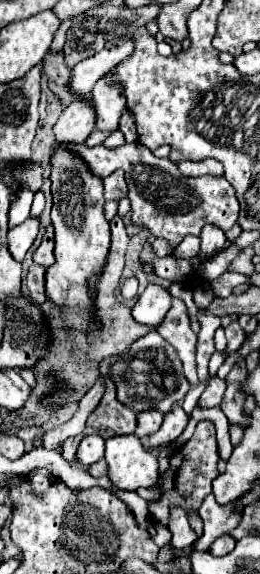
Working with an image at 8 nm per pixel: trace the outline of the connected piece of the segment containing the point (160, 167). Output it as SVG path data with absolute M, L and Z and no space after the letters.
M134 142L124 144L120 148L108 150L104 146L88 148L84 144L76 144L74 152L86 160L92 174L98 178L106 178L116 168L122 168L128 178L128 198L132 202L132 222L148 228L156 238L166 238L170 246L178 246L184 236L198 236L204 224L214 224L222 230L230 230L238 220L238 200L234 196L234 188L226 178L188 178L182 176L178 166L168 158L156 158L146 146Z

